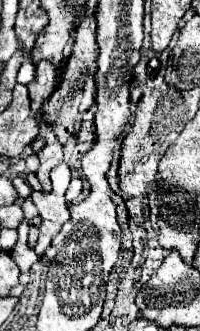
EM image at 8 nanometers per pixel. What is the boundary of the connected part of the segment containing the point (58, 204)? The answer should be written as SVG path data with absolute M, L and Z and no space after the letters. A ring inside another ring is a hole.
M33 191L29 199L39 209L39 215L43 219L41 237L39 237L37 247L35 247L35 253L41 257L45 253L45 249L49 247L51 239L59 233L61 225L65 221L69 221L69 215L65 215L65 199L61 201L61 195L55 193L55 191L49 191L49 193Z

